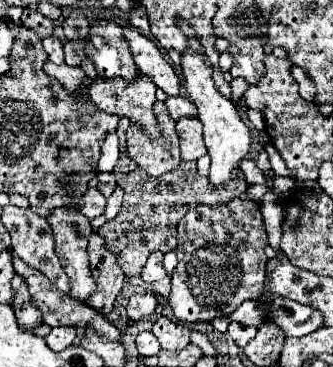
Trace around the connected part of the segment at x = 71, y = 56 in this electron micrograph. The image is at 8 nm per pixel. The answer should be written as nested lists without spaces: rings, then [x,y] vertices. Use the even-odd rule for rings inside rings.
[[[68,41],[64,45],[64,55],[66,55],[66,65],[70,67],[78,67],[84,59],[86,59],[86,53],[84,53],[84,47],[86,47],[86,41]]]

